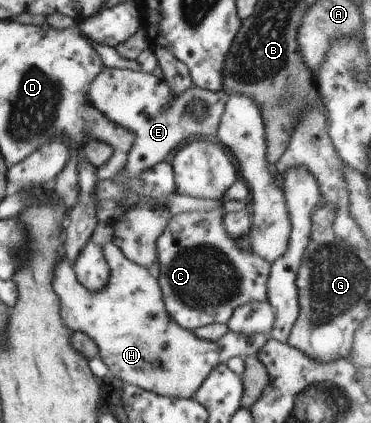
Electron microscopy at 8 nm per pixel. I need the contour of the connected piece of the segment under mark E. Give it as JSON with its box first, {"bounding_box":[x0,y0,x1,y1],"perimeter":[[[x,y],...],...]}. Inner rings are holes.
{"bounding_box":[88,68,229,181],"perimeter":[[[105,68],[91,82],[88,96],[92,105],[97,108],[109,121],[133,131],[135,143],[127,155],[127,163],[123,171],[113,181],[127,181],[141,175],[157,163],[165,162],[168,155],[179,149],[194,138],[216,139],[216,133],[227,105],[229,94],[225,91],[207,91],[195,85],[190,85],[179,97],[173,97],[171,85],[158,72],[147,73],[132,69]],[[191,101],[203,101],[207,105],[205,117],[195,117],[187,105]]]}

